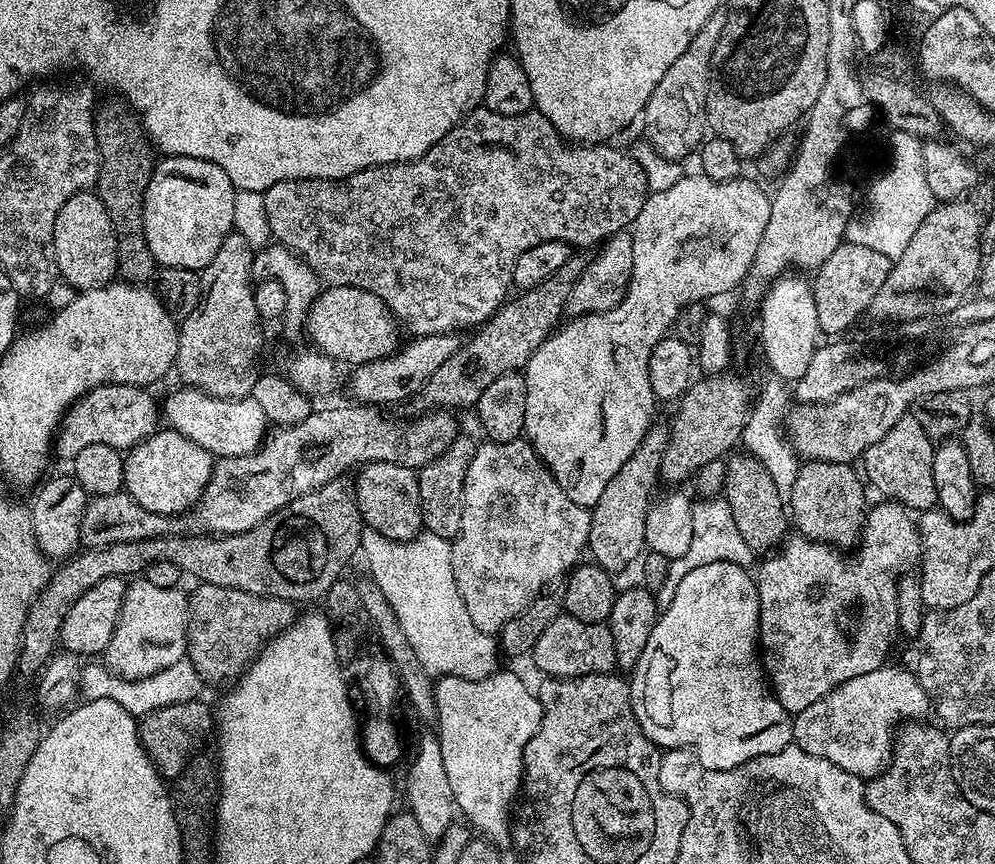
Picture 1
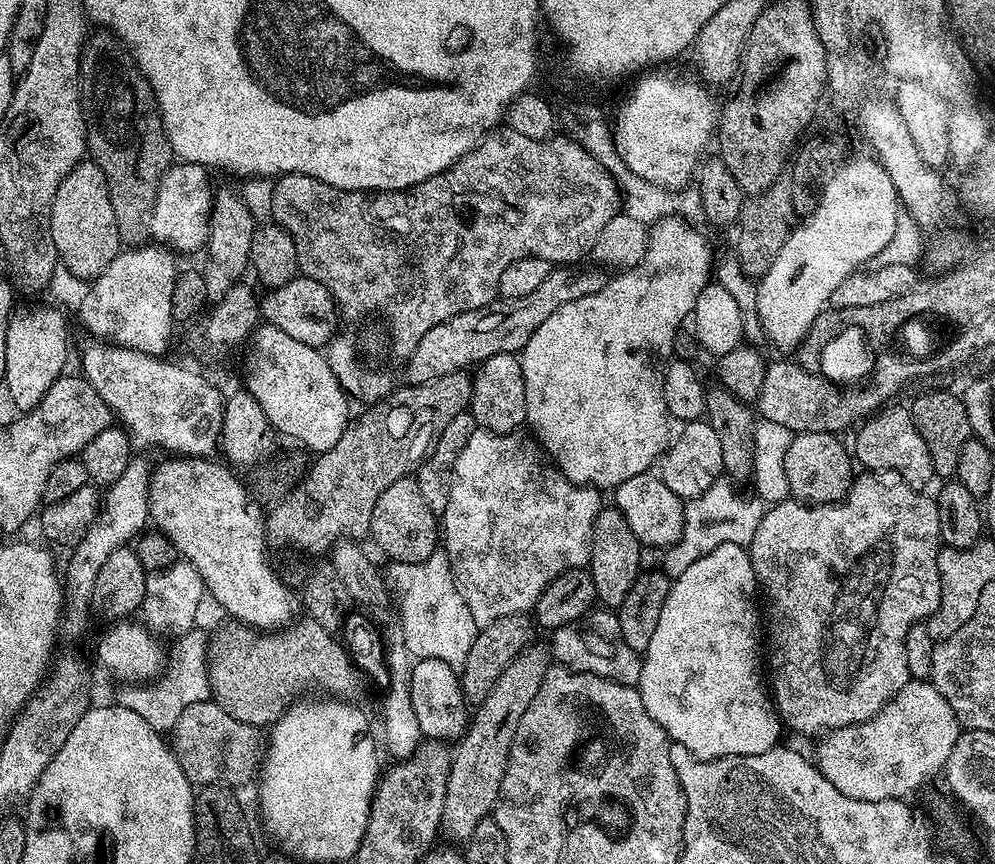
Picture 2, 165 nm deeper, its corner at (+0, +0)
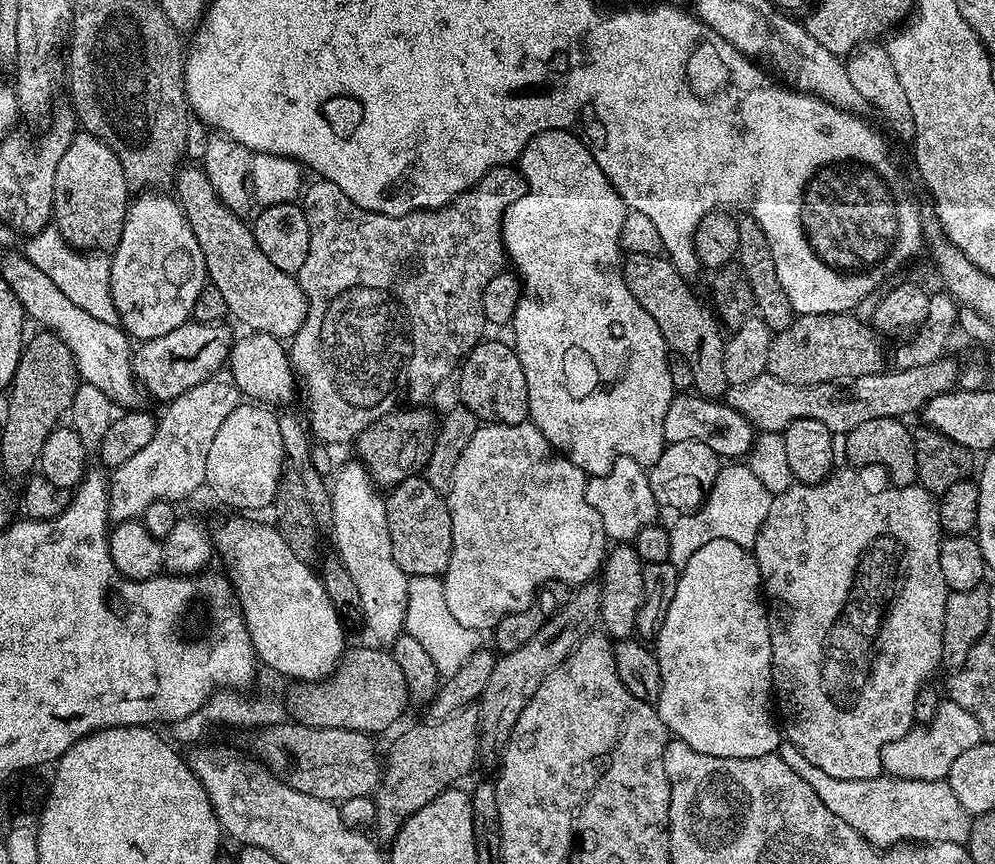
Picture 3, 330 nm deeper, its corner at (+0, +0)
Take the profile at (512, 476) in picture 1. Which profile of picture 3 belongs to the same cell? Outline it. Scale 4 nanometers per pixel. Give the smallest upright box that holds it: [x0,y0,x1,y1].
[442,422,606,633]

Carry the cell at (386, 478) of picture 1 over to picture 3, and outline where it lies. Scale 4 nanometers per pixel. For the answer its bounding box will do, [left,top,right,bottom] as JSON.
[384,474,452,578]

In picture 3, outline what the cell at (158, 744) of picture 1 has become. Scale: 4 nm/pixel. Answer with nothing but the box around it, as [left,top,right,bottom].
[256,722,382,802]

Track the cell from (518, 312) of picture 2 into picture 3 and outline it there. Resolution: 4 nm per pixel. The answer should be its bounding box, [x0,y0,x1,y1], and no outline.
[622,253,730,397]

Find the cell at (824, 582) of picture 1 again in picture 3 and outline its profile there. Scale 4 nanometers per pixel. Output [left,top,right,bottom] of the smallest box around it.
[754,467,949,780]

